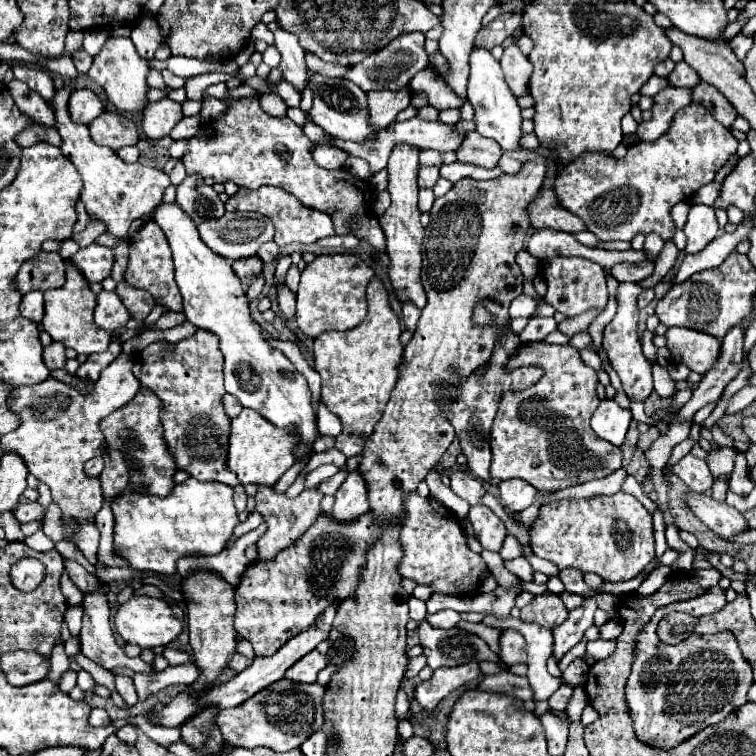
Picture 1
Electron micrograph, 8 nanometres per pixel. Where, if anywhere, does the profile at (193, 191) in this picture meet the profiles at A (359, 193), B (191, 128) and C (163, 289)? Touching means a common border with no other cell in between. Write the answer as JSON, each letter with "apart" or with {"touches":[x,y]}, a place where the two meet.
{"A":{"touches":[197,174]},"B":"apart","C":"apart"}

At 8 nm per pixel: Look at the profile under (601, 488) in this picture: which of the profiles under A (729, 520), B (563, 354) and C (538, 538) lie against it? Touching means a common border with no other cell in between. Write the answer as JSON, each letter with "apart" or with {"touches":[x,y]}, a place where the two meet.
{"A":"apart","B":{"touches":[589,480]},"C":{"touches":[587,497]}}

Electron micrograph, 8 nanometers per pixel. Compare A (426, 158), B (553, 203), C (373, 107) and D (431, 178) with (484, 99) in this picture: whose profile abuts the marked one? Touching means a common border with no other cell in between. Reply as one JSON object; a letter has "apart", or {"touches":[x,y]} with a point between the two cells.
{"A":"apart","B":"apart","C":"apart","D":"apart"}

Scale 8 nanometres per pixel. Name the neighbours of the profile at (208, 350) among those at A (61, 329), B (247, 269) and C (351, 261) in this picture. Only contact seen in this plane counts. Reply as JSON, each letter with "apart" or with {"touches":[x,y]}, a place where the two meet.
{"A":"apart","B":"apart","C":"apart"}

